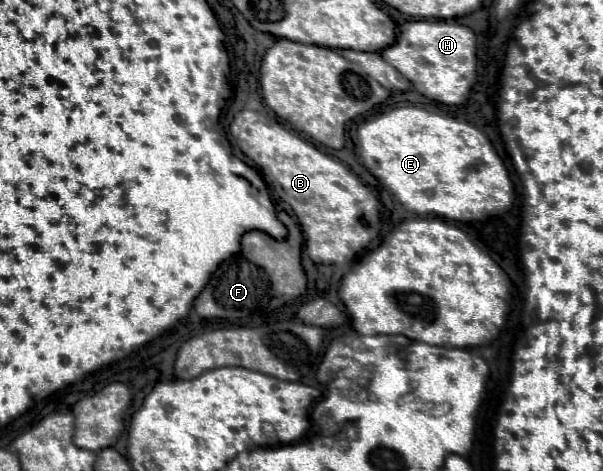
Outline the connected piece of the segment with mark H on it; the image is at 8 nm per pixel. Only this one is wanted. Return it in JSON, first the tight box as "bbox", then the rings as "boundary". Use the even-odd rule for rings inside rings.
{"bbox":[381,19,477,105],"boundary":[[[427,19],[407,21],[401,25],[397,41],[383,49],[381,57],[399,69],[419,91],[421,95],[445,103],[445,105],[461,105],[465,103],[473,83],[477,69],[477,45],[475,33],[455,20]]]}

